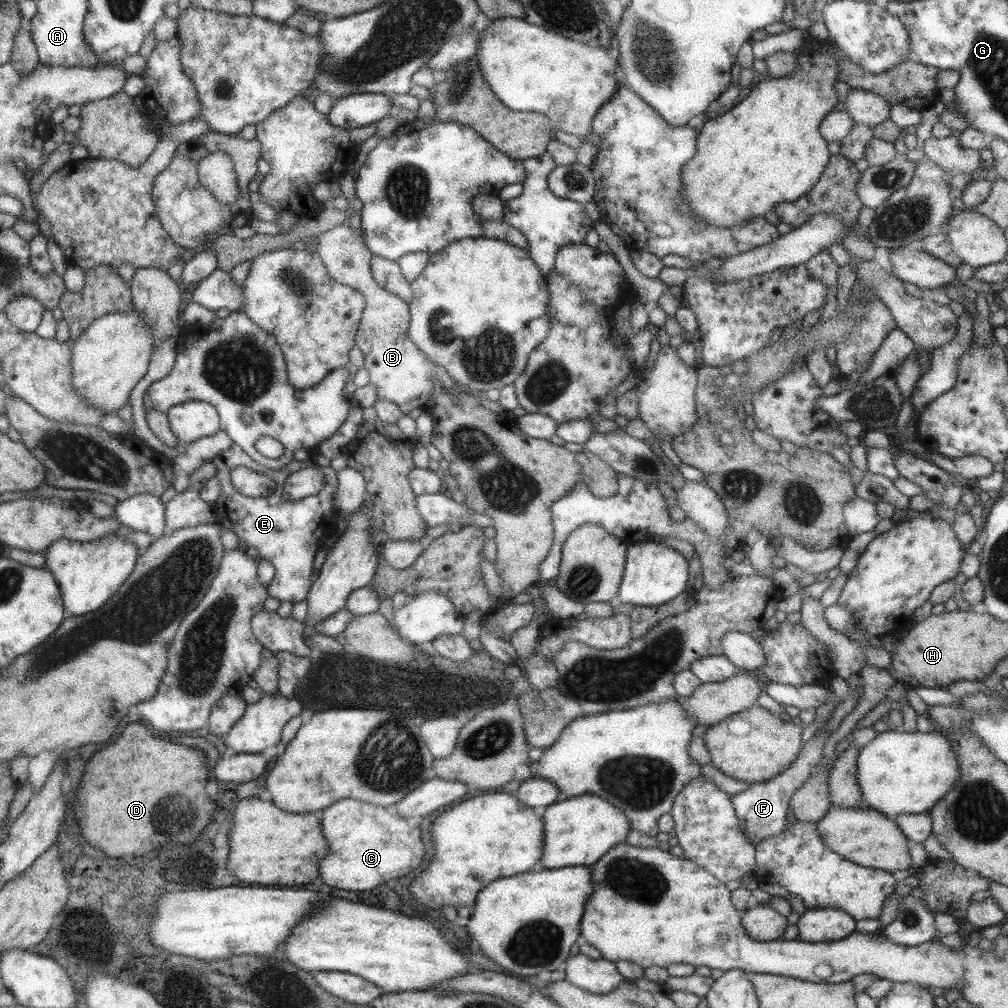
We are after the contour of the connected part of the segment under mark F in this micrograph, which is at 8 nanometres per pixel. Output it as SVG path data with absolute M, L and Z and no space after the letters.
M817 729L813 737L809 738L807 743L800 748L797 758L785 770L781 770L777 776L769 778L768 781L749 783L749 787L744 791L729 796L733 809L735 809L735 815L737 815L737 830L741 829L745 833L747 841L751 841L755 845L759 841L783 831L783 827L788 824L785 818L789 808L789 797L803 785L805 779L819 764L823 754L823 743L829 738L829 735Z

